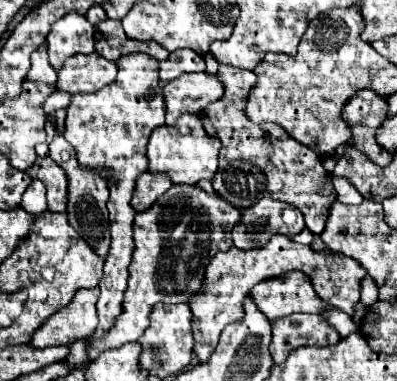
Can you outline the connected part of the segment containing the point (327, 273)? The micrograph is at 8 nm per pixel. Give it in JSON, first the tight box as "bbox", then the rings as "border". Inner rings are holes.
{"bbox":[189,234,365,362],"border":[[[275,234],[263,248],[255,250],[237,250],[235,246],[227,252],[217,252],[213,256],[213,262],[207,266],[205,280],[199,292],[193,294],[189,308],[193,312],[193,336],[195,336],[195,354],[201,362],[207,362],[211,352],[215,350],[219,342],[221,330],[229,322],[237,322],[243,316],[243,298],[251,292],[251,288],[267,278],[281,276],[289,270],[301,270],[309,274],[315,292],[319,298],[323,298],[327,304],[337,306],[339,310],[353,314],[353,306],[359,300],[361,292],[361,278],[365,278],[365,268],[355,258],[345,258],[343,254],[317,254],[311,246],[297,244],[285,234]]]}

